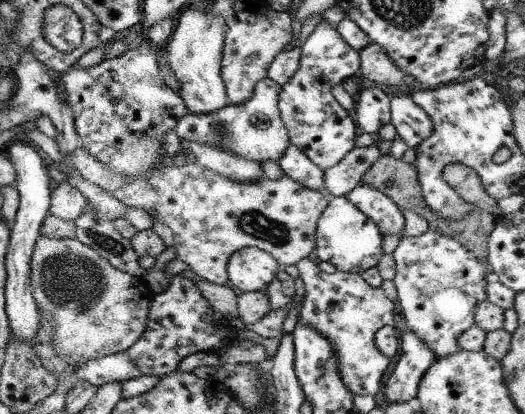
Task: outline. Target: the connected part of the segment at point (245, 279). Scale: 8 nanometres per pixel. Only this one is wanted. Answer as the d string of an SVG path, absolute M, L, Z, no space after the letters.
M254 246L242 248L235 251L228 260L228 283L239 293L266 291L280 267L270 253Z

